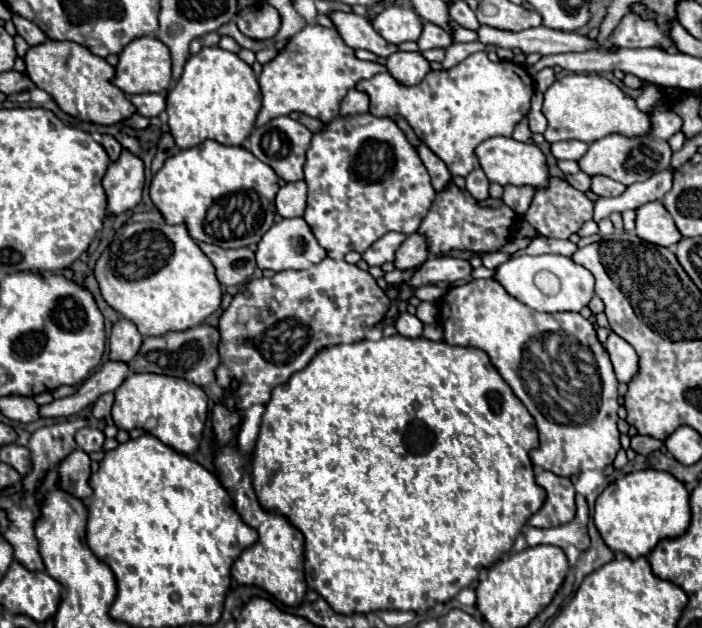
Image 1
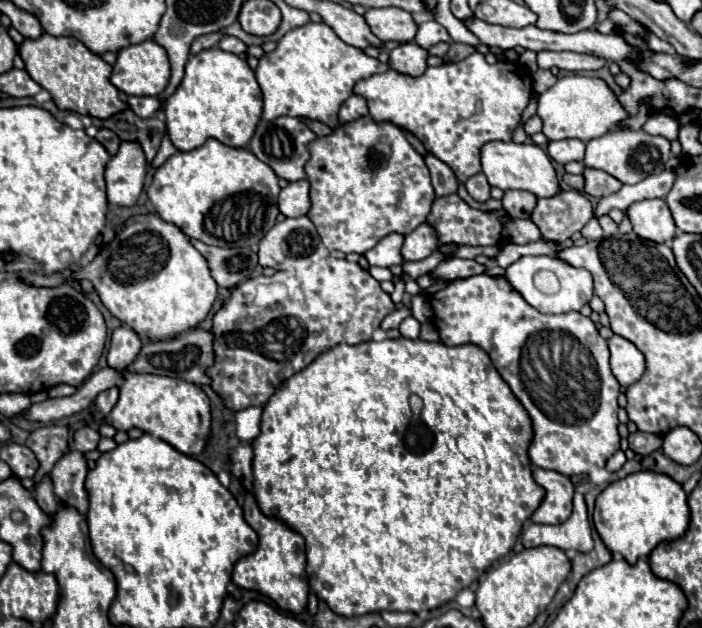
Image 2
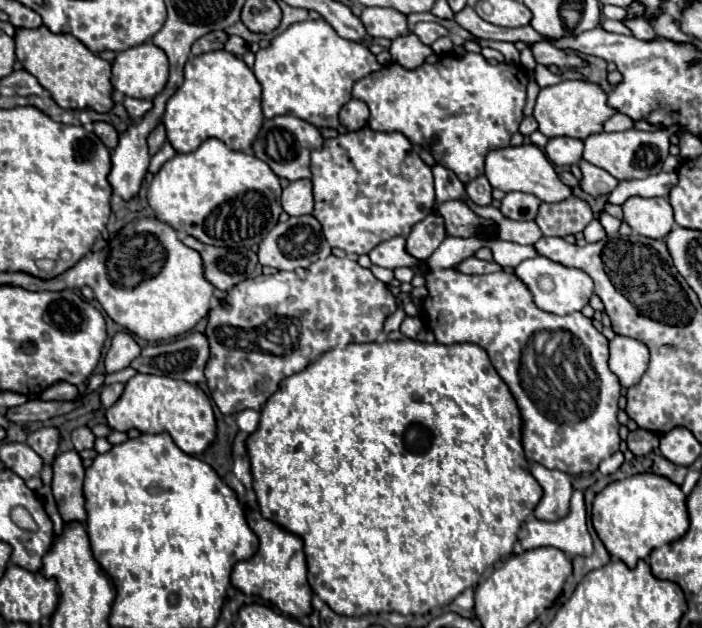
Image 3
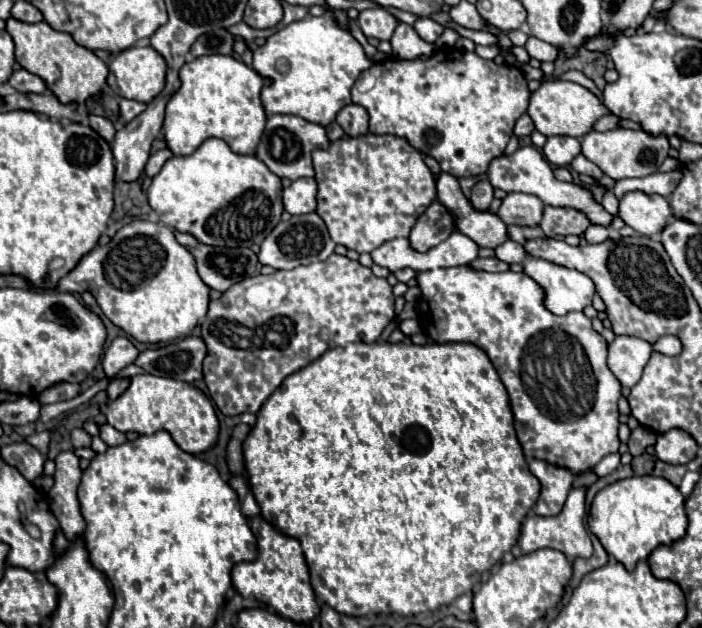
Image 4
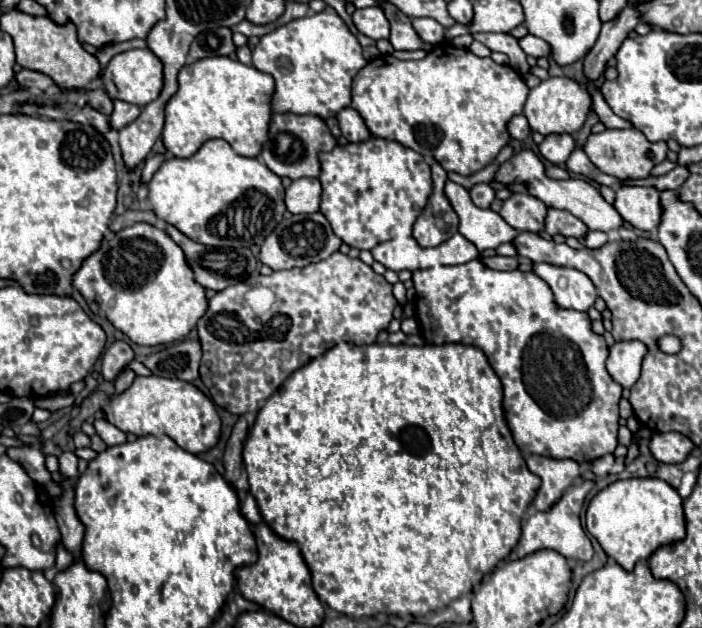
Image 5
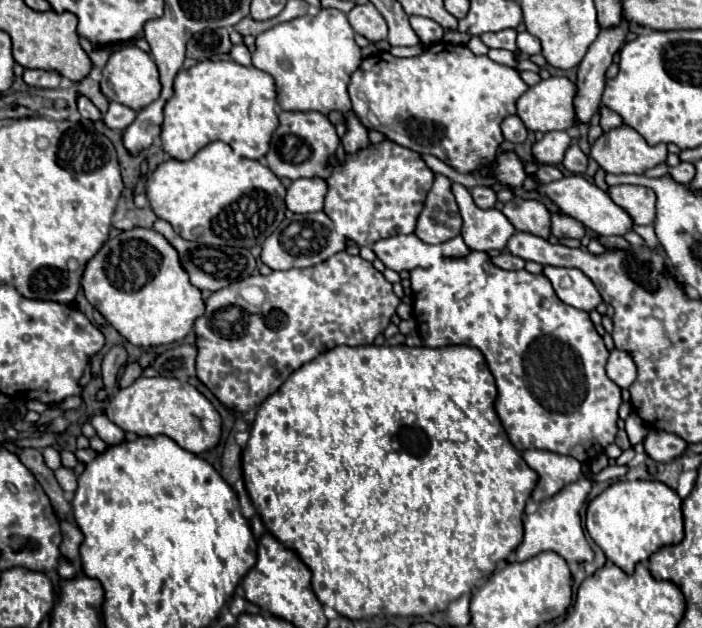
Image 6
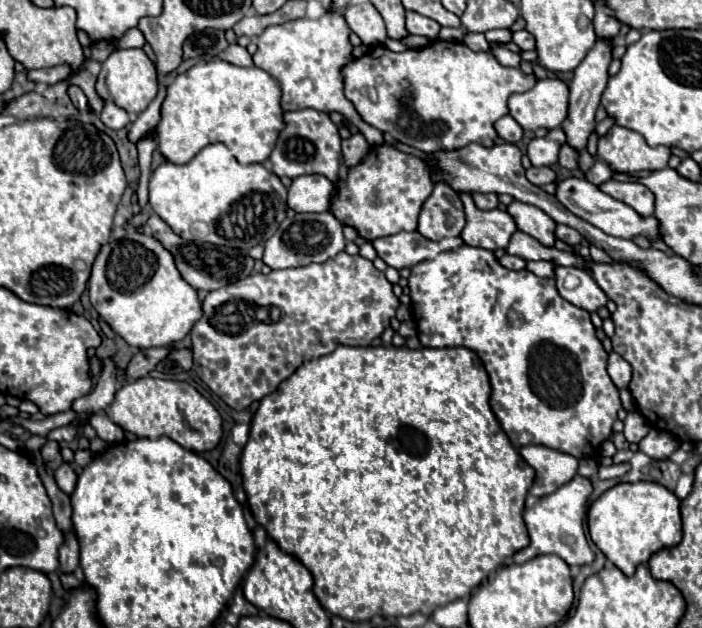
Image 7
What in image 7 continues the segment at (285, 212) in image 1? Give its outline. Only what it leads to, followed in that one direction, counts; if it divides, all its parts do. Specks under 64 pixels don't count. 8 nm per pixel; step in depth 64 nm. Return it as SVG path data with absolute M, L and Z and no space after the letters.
M298 176L288 188L288 206L294 212L324 212L328 210L332 192L334 186L324 176Z

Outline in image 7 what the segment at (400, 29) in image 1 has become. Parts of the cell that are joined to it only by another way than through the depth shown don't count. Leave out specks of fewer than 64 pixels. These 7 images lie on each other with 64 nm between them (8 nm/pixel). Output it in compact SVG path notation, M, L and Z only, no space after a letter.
M370 2L348 6L344 12L344 18L350 30L358 34L366 46L382 46L386 42L388 38L386 24L380 12L376 12L376 8Z

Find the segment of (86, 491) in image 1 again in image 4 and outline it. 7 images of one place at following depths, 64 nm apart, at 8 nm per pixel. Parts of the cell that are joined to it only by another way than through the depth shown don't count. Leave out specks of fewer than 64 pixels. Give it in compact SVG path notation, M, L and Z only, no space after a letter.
M60 452L54 462L56 462L54 486L48 492L48 498L52 502L50 508L58 518L66 538L72 540L86 528L78 502L78 486L82 480L82 470L78 464L80 460L74 452Z

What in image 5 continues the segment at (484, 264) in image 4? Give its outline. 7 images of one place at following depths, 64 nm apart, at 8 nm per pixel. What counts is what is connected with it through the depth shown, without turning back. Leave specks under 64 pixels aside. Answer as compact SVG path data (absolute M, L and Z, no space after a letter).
M492 256L492 258L480 258L482 264L486 264L492 270L514 270L518 266L516 258L504 258L504 256Z

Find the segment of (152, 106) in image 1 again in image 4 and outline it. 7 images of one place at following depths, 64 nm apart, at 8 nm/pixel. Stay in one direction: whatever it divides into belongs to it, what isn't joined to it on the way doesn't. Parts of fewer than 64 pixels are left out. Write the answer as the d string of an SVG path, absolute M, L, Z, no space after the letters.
M122 98L122 100L120 100L120 120L122 120L122 122L130 122L130 120L136 118L140 112L144 112L144 108L146 108L144 102L136 102L136 100Z

